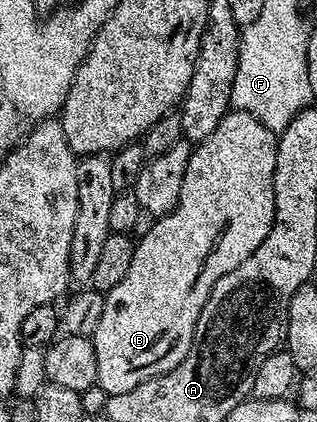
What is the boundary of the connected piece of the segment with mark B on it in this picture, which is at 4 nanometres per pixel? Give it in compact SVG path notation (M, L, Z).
M232 109L221 120L221 124L217 124L217 128L213 128L213 136L209 136L192 149L189 156L189 168L185 168L185 180L181 184L181 196L177 208L173 208L173 212L169 212L164 218L156 220L153 228L143 238L136 241L133 264L129 266L125 280L121 280L121 284L117 284L117 288L106 291L101 312L101 324L97 324L97 332L93 336L93 341L97 352L97 376L99 377L97 385L105 388L108 396L129 392L145 380L158 378L160 374L168 374L173 367L181 364L181 360L185 360L192 344L195 343L195 329L199 323L199 317L217 284L217 280L221 280L221 276L233 272L233 268L237 268L249 255L257 252L261 240L265 240L265 236L269 236L269 228L273 228L278 147L277 135L269 128L265 128L265 124L261 124L261 120L257 120L244 110Z

